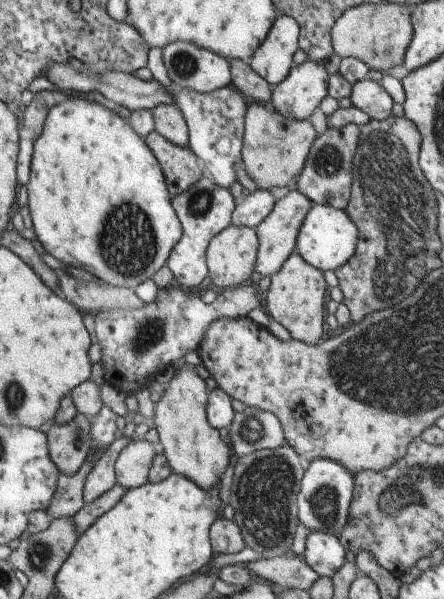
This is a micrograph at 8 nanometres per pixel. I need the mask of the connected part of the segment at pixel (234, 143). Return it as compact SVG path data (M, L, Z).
M163 49L149 51L149 70L153 78L172 91L174 103L182 110L188 122L190 135L190 148L199 157L205 172L211 176L220 187L230 187L236 180L236 163L243 159L243 141L245 136L245 119L249 103L244 95L234 85L218 89L214 93L198 93L194 89L178 87L164 63Z

